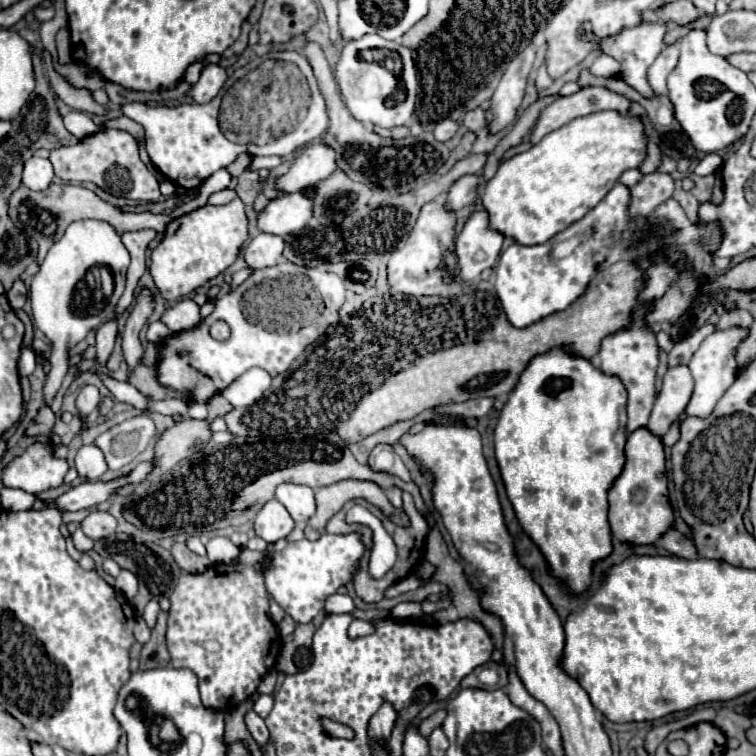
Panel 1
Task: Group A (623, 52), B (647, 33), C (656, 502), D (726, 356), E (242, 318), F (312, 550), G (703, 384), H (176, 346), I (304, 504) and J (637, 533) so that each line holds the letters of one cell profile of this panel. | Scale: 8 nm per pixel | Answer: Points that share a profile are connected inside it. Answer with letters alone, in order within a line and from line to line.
A B
C J
D G
E H
F
I

